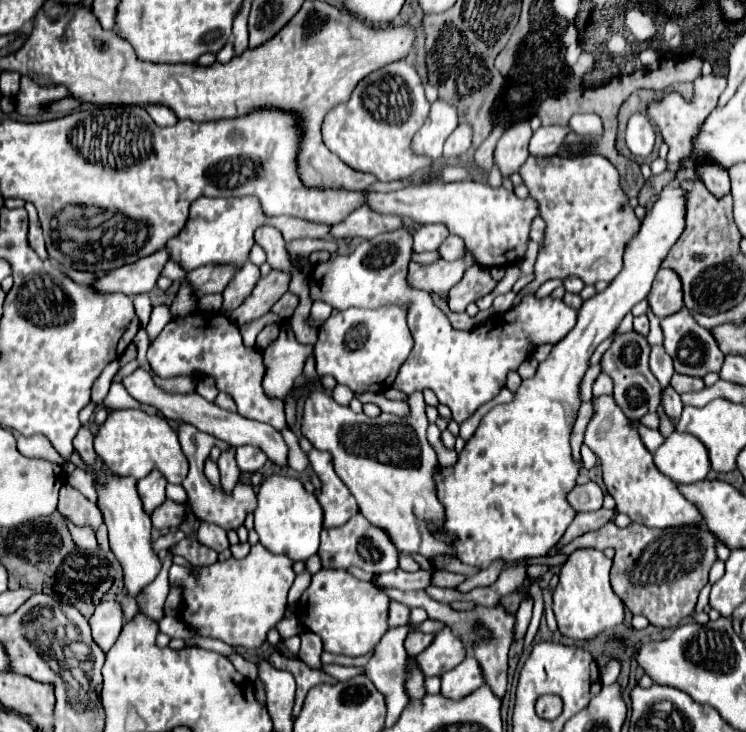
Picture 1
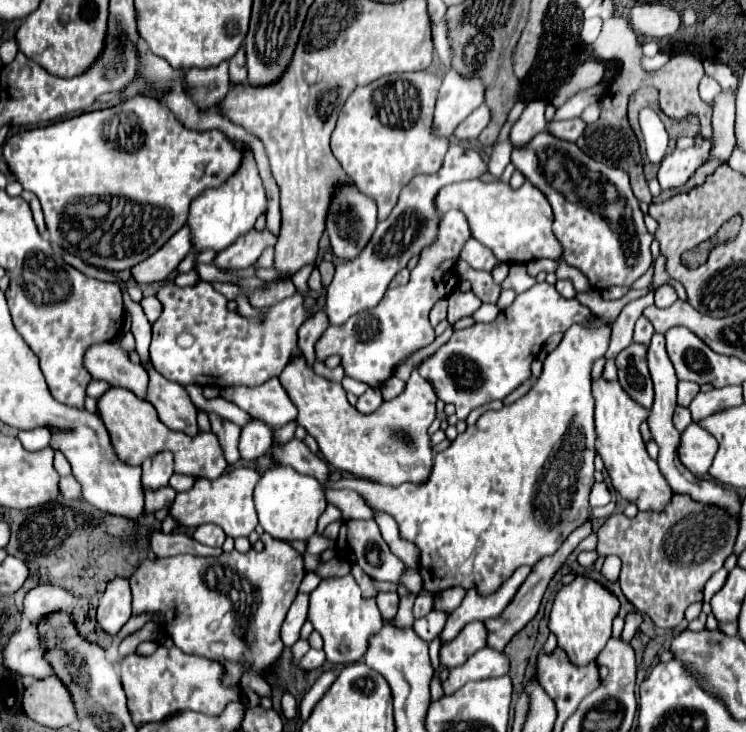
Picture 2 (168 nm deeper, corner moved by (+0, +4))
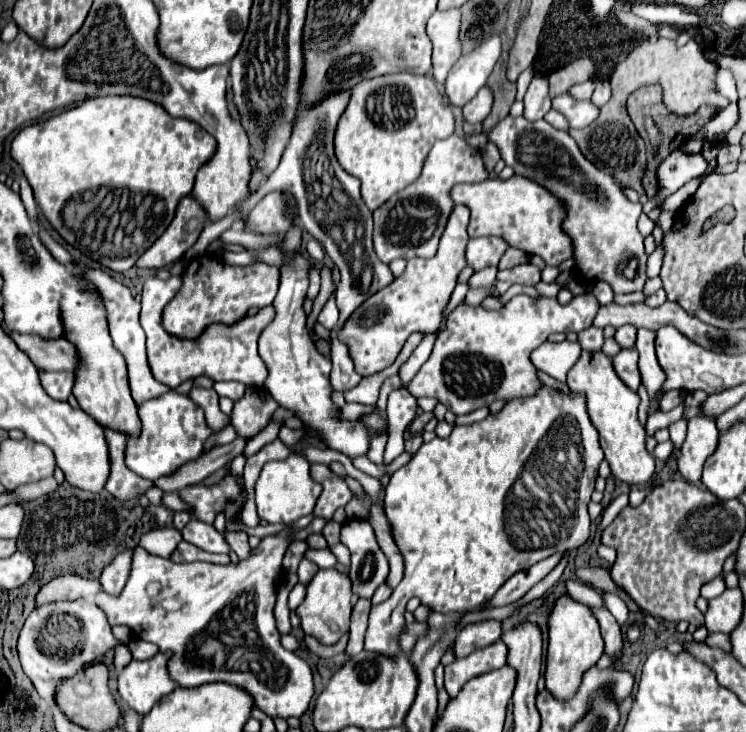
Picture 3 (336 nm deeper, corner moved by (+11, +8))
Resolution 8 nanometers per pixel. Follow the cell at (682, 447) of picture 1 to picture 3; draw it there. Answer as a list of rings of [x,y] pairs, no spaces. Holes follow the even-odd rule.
[[[703,416],[689,420],[687,440],[679,456],[679,472],[687,482],[697,484],[701,480],[703,464],[717,450],[717,444],[719,444],[719,430],[715,426],[715,420]]]

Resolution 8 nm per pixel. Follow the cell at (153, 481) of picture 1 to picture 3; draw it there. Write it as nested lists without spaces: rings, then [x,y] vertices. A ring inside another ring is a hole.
[[[177,390],[165,392],[155,400],[147,400],[139,406],[141,432],[139,436],[129,436],[125,446],[125,464],[139,476],[147,480],[157,480],[161,476],[175,474],[183,464],[197,460],[205,454],[205,442],[213,430],[205,422],[203,410],[191,400],[189,394],[179,394]]]

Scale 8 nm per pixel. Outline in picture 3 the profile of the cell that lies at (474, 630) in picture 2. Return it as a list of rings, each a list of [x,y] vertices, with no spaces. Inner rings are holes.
[[[487,620],[487,622],[477,622],[465,626],[457,634],[457,644],[455,644],[455,656],[463,658],[469,656],[471,652],[485,648],[489,644],[495,644],[501,638],[501,622],[497,620]]]

